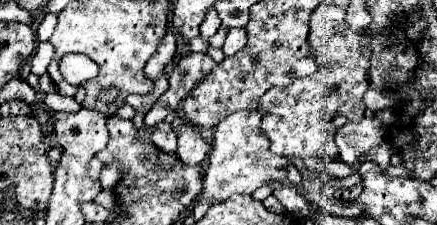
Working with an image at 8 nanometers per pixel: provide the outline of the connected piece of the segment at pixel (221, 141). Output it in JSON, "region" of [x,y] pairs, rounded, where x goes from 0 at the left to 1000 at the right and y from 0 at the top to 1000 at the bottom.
{"region":[[[595,489],[535,498],[494,560],[485,676],[476,693],[481,729],[476,729],[476,756],[467,782],[467,827],[458,853],[462,880],[476,880],[481,898],[513,898],[535,853],[577,862],[609,800],[645,809],[654,791],[654,747],[664,738],[664,720],[654,702],[618,676],[618,631],[609,622],[604,587],[595,578],[595,533],[600,533]]]}

